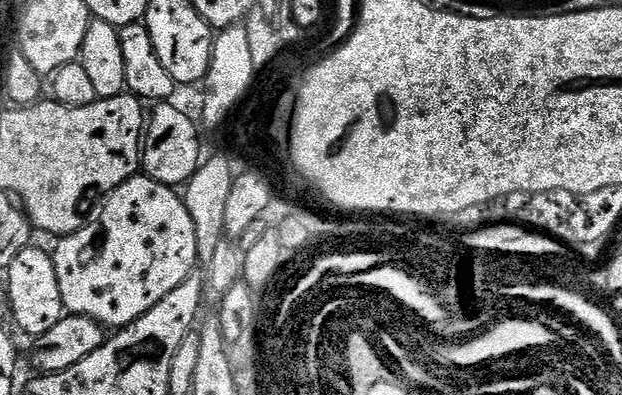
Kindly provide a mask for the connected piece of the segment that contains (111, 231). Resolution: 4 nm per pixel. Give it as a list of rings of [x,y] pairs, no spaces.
[[[146,175],[128,177],[102,205],[103,210],[96,221],[88,220],[84,228],[54,242],[53,256],[57,287],[61,287],[66,312],[77,317],[91,317],[108,330],[118,331],[161,303],[169,291],[176,289],[185,278],[196,272],[196,232],[184,198],[172,186],[157,183]]]

